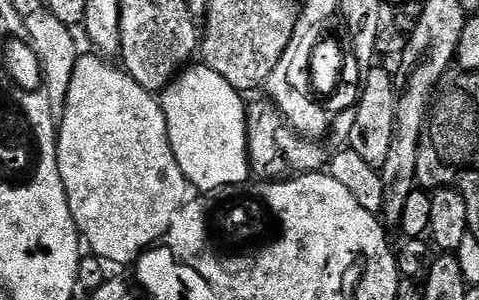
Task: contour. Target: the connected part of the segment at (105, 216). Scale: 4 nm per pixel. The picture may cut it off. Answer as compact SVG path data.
M80 54L77 65L73 69L73 81L69 81L69 93L63 102L61 122L57 127L59 133L57 165L61 169L61 181L65 185L65 193L69 197L69 209L73 213L75 224L79 226L79 234L85 240L86 246L94 254L105 257L109 261L121 261L124 265L131 265L144 251L154 248L157 244L155 242L158 239L160 242L170 227L176 226L181 215L179 210L182 209L183 202L187 199L189 184L177 157L173 153L173 145L169 141L169 129L167 128L167 118L163 112L162 102L152 92L146 91L141 85L137 85L137 81L133 81L133 77L128 75L122 66L116 65L114 67L111 64L114 62L108 61L102 54L90 54Z

